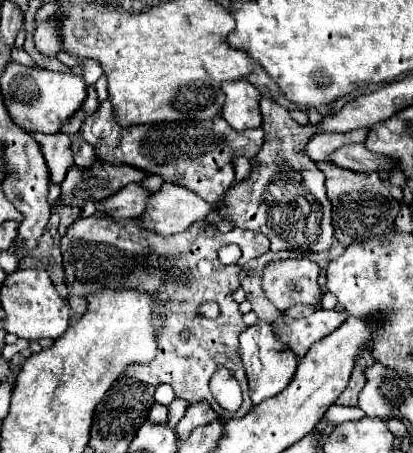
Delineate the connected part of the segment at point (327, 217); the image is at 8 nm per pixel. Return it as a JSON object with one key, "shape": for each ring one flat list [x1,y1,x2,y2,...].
{"shape":[[262,97,260,99,260,111,262,111,262,129,264,129,264,133,266,133,266,141,264,141,264,145,262,145,262,151,252,159,252,175,246,179,246,181,242,181,242,183,234,183,232,187,230,187,230,191,228,191,228,195,226,195,226,205,224,205,224,209,220,209,220,213,224,215,224,217,228,217,236,227,242,227,242,229,250,229,250,231,256,231,256,233,262,233,262,235,266,235,268,239,270,239,270,243,272,243,272,251,298,251,298,253,324,253,324,251,328,251,330,249,330,245,334,243,334,227,332,227,332,207,330,207,330,203,328,203,328,197,326,197,326,187,324,187,324,173,316,167,316,163,314,161,310,161,304,153,302,153,302,145,314,135,314,129,312,127,302,127,302,125,298,125,292,117,290,117,290,111,288,109,284,109,282,105,278,105,274,99,270,99,270,97]]}

